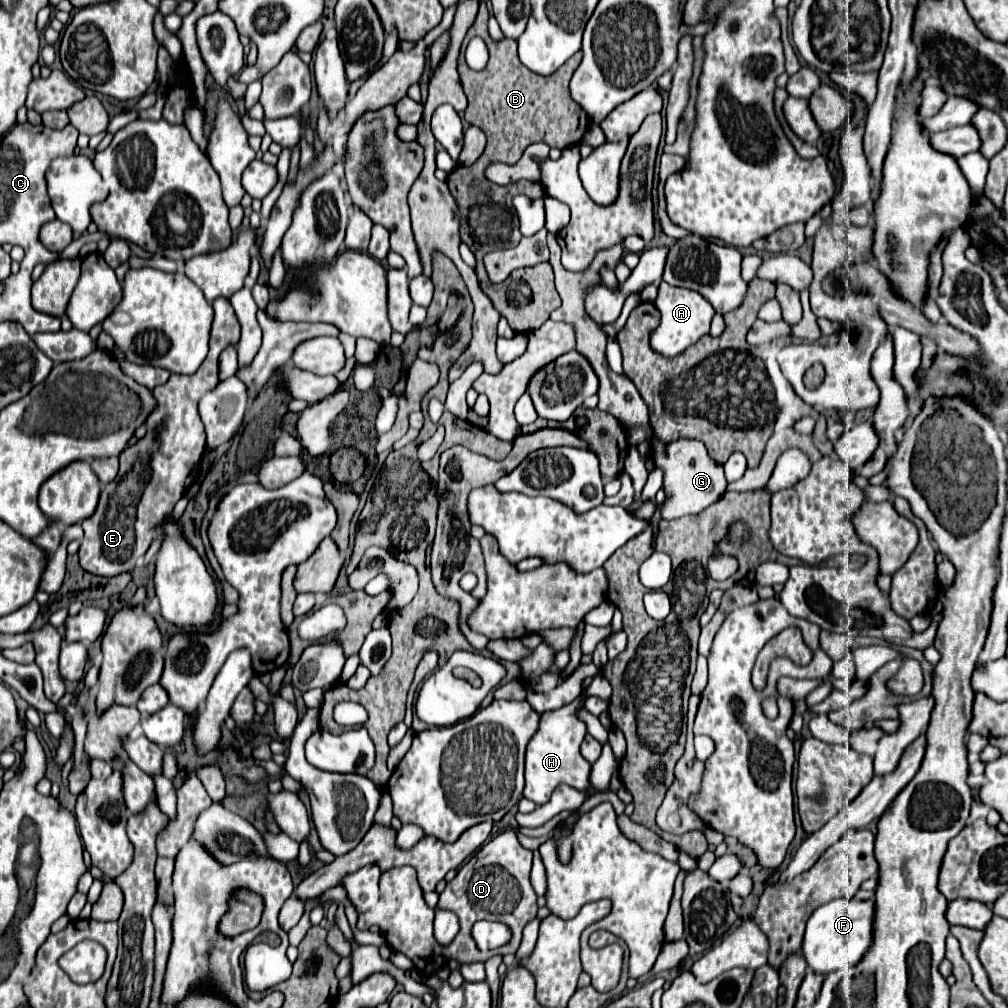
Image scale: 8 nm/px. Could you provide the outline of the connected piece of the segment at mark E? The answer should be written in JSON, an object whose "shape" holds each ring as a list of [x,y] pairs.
{"shape":[[[217,298],[213,310],[215,320],[205,362],[193,376],[171,374],[165,384],[153,390],[159,406],[147,418],[147,436],[121,454],[119,476],[103,488],[95,514],[83,522],[85,538],[79,548],[79,562],[89,574],[117,576],[133,570],[137,558],[151,546],[155,530],[173,512],[173,506],[195,478],[199,478],[199,462],[205,452],[205,426],[201,426],[201,416],[197,414],[197,402],[219,384],[217,370],[221,350],[229,342],[239,342],[239,322],[231,302]]]}

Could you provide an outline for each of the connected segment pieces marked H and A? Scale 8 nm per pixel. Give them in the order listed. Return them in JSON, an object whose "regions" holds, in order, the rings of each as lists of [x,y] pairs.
{"regions":[[[[581,698],[577,702],[567,704],[559,710],[541,714],[539,730],[531,738],[527,746],[527,762],[525,762],[525,790],[523,796],[533,800],[537,806],[549,802],[553,790],[561,784],[567,784],[571,788],[577,788],[579,792],[585,792],[587,796],[595,794],[597,790],[591,784],[591,764],[581,758],[581,742],[585,738],[585,724],[577,720],[575,712],[581,706]]],[[[661,282],[655,302],[657,302],[655,306],[661,312],[661,322],[651,332],[649,344],[657,354],[661,354],[665,358],[675,358],[677,354],[685,352],[685,348],[693,346],[693,342],[699,342],[699,338],[709,334],[709,324],[715,316],[715,310],[701,294],[697,294],[693,290],[685,290],[685,288],[675,288],[675,286],[669,286],[667,282]]]]}

